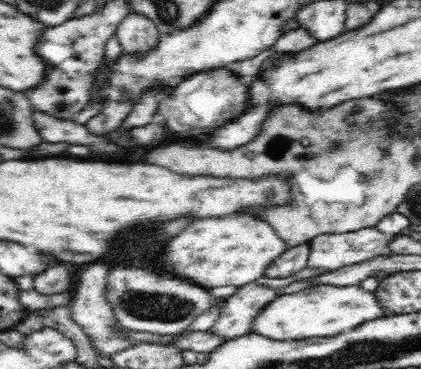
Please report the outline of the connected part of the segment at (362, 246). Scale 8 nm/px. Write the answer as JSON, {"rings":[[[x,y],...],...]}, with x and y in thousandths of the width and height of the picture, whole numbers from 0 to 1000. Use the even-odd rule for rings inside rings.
{"rings":[[[891,615],[855,618],[827,631],[755,637],[732,656],[732,729],[796,734],[822,721],[914,694],[926,642]]]}

